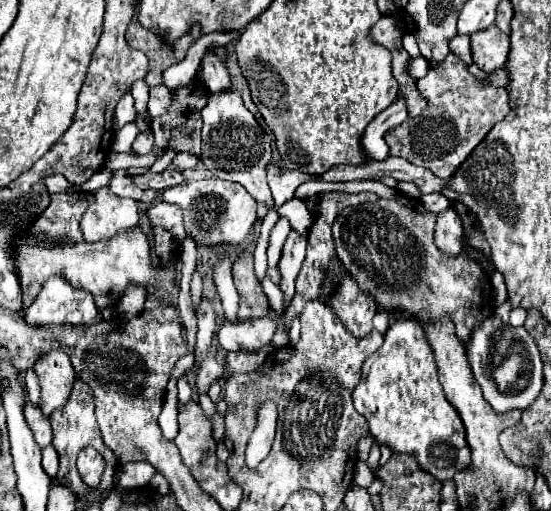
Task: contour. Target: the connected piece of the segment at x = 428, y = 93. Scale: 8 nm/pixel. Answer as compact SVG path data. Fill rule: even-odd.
M449 54L439 64L431 64L427 76L417 80L417 84L419 92L429 100L429 108L423 116L407 120L407 126L389 130L385 134L385 142L391 156L401 156L411 164L423 166L447 180L471 154L471 150L487 136L487 132L507 116L511 110L509 96L505 88L481 86L455 54Z

